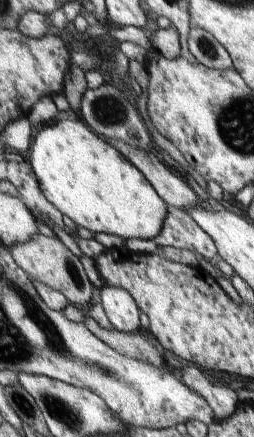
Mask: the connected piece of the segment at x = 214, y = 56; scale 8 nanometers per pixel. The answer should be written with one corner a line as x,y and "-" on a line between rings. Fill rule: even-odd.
196,26
191,28
188,48
192,56
208,68
224,70
233,66
231,56
222,43
203,28

